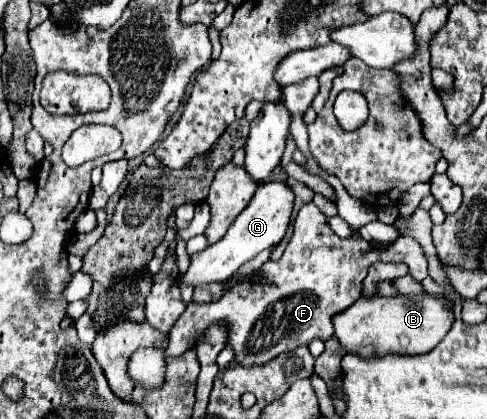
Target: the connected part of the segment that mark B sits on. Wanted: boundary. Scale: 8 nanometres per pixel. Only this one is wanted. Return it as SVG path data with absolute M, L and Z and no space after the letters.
M398 295L398 297L360 297L352 307L334 317L336 337L348 353L368 357L372 353L402 353L420 355L432 351L456 321L454 311L446 307L444 299L434 295Z

